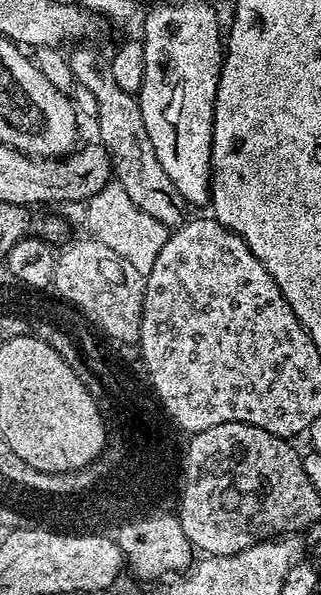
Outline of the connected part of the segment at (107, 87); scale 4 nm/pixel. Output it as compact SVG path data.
M77 45L72 52L68 52L68 61L73 74L74 80L78 84L86 86L87 89L95 95L98 101L98 113L95 118L95 124L101 130L99 136L100 142L107 148L110 159L113 160L113 168L116 182L121 183L123 189L127 191L135 205L143 212L155 217L156 221L164 223L170 229L176 229L186 222L187 204L185 198L179 193L179 189L175 189L171 177L167 177L163 165L159 165L159 157L155 157L155 149L151 145L151 137L147 137L147 125L143 125L143 113L137 95L127 93L123 89L119 89L119 85L115 82L115 77L111 77L111 69L109 68L106 56L101 56L93 47L85 47L89 45Z

